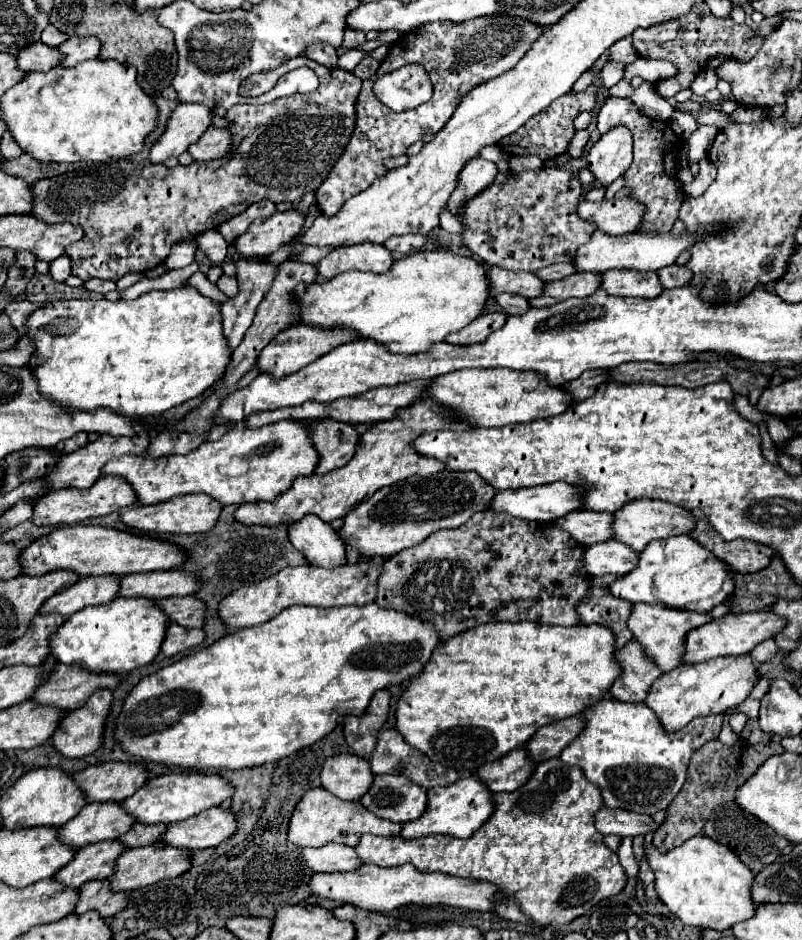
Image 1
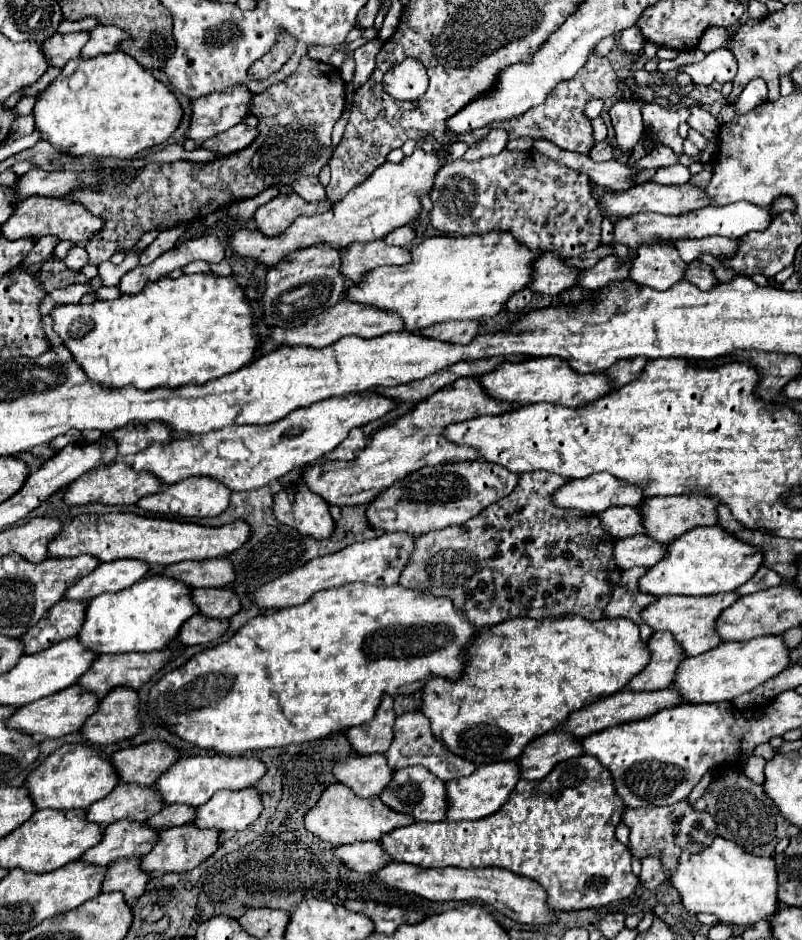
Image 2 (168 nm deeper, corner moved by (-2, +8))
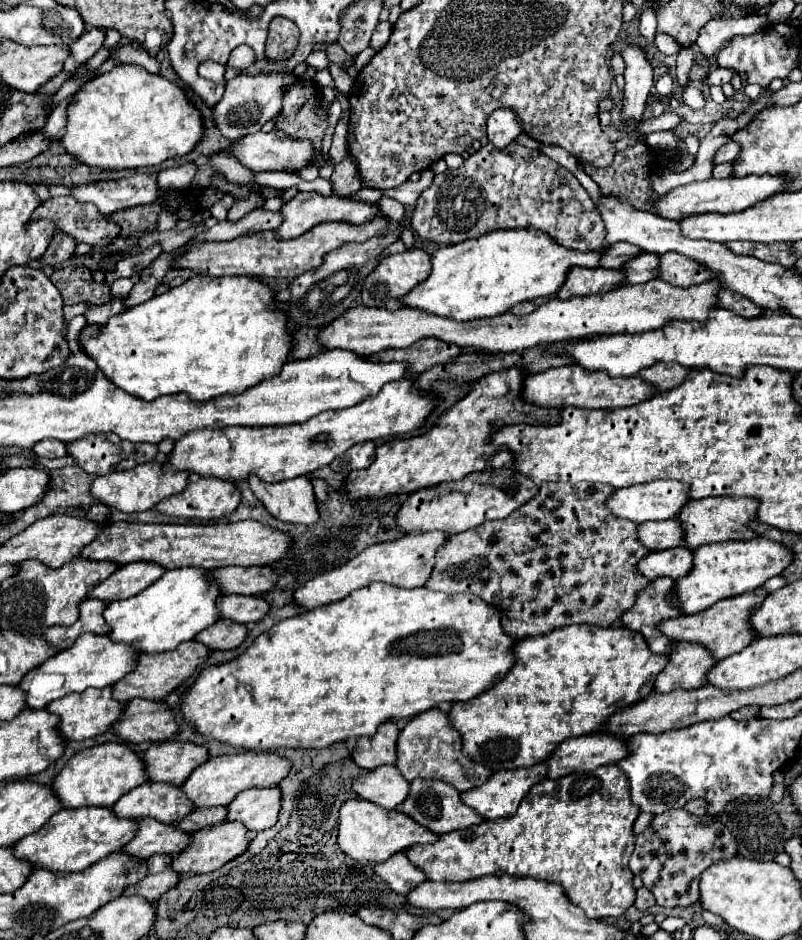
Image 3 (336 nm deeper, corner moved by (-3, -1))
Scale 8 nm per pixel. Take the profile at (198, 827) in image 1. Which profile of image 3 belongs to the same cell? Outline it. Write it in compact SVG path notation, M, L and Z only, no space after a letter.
M280 787L246 789L228 805L228 821L240 821L250 831L262 831L278 821Z

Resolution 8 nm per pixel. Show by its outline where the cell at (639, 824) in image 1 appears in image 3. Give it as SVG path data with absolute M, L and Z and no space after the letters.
M674 809L654 817L646 831L636 837L630 869L634 875L642 877L644 887L654 893L660 907L690 907L698 903L698 883L702 871L722 859L732 859L736 855L738 843L734 843L734 837L720 821L708 815L692 815L686 809Z

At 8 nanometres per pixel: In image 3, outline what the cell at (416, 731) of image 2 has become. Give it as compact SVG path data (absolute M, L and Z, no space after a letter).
M430 709L422 715L416 715L400 731L396 767L402 773L402 777L408 781L412 781L416 777L440 779L440 781L446 781L446 783L458 787L458 791L468 791L472 787L478 787L492 775L492 769L484 767L482 763L472 761L468 755L462 753L462 737L452 727L448 713L442 709Z

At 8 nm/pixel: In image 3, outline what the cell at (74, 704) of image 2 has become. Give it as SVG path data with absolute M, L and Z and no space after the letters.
M104 687L104 689L86 689L82 693L68 695L66 699L58 699L50 703L46 709L60 717L60 731L64 739L82 741L82 739L106 733L120 719L124 705L112 697L112 687Z

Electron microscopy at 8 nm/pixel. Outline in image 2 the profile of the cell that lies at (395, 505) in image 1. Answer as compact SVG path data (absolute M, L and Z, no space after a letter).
M465 460L451 464L425 466L407 478L395 482L391 488L383 490L373 502L367 504L367 518L373 530L381 532L407 532L421 536L433 530L443 530L447 526L465 524L469 518L477 516L485 506L511 494L517 484L517 474L505 470L503 466Z

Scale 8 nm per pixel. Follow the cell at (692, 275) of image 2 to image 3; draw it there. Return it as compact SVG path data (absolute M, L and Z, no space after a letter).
M722 289L718 297L720 297L720 301L718 301L720 307L730 309L730 311L734 311L738 315L744 315L746 319L756 319L758 315L762 315L762 309L758 305L754 305L750 299L742 297L742 295L738 295L738 293L730 291L730 289Z

